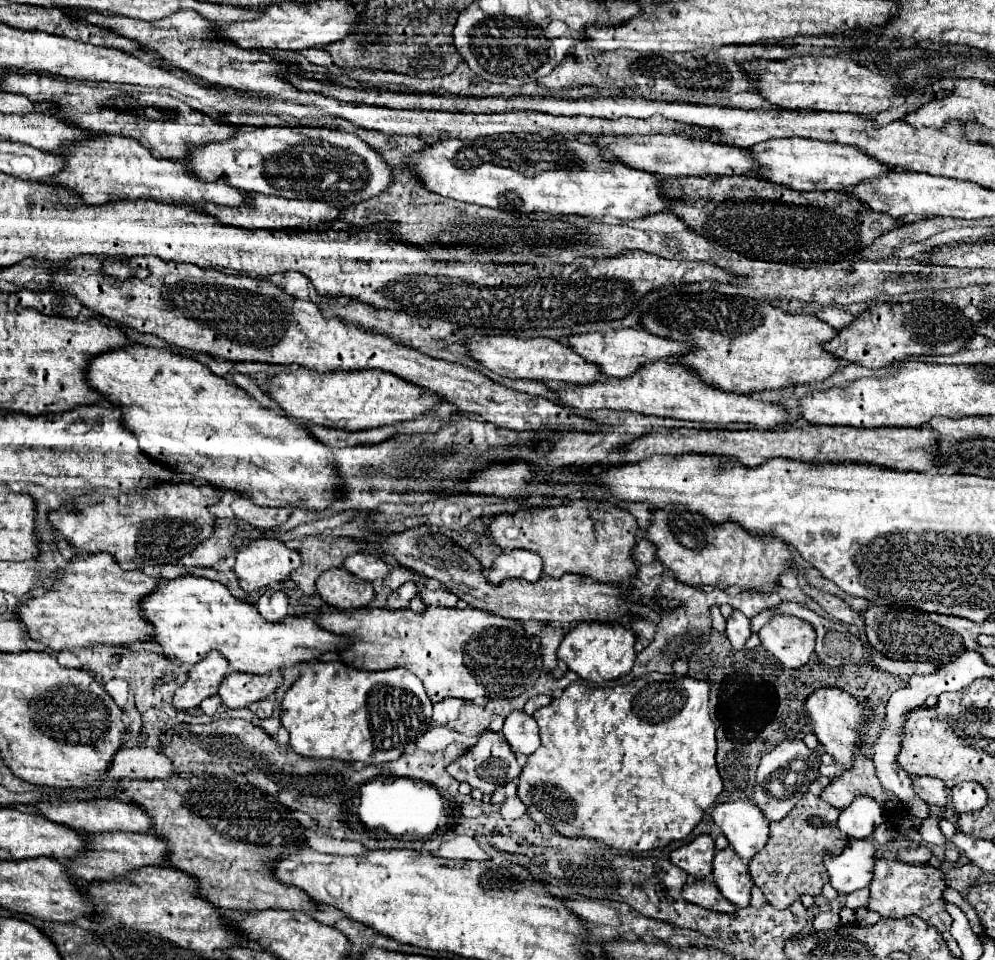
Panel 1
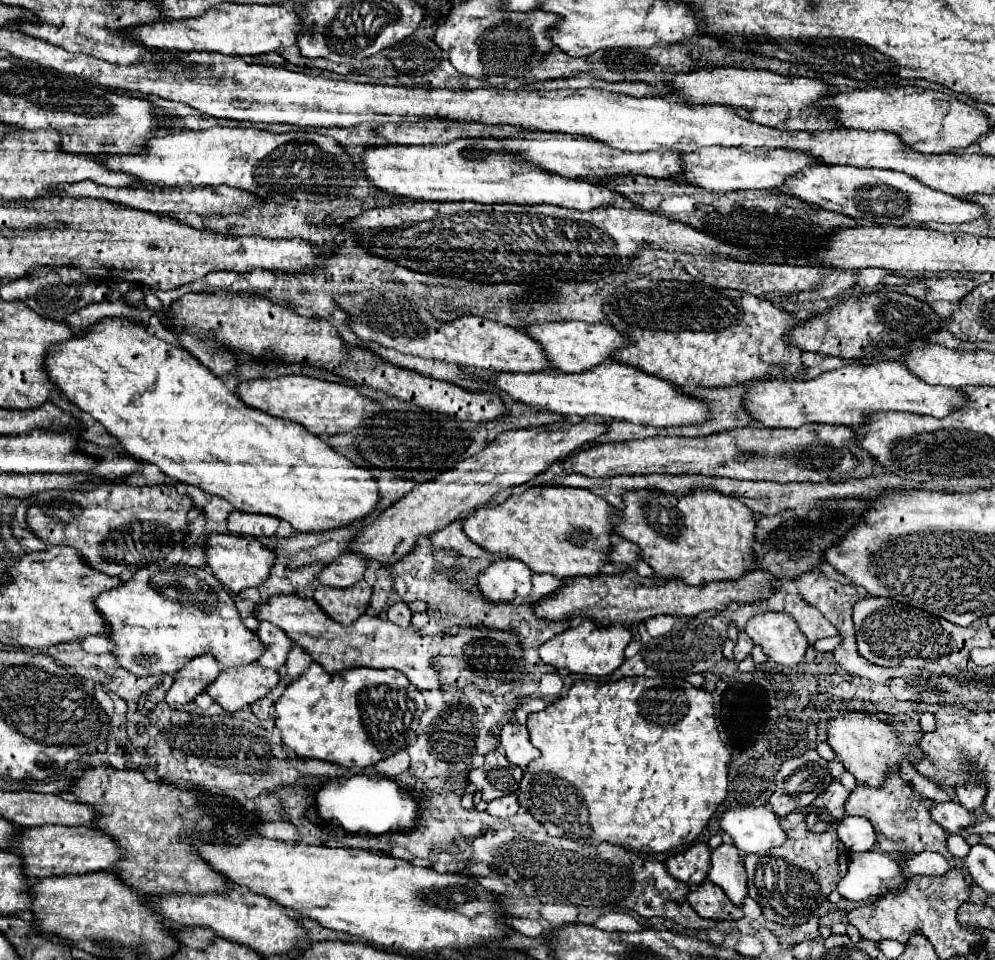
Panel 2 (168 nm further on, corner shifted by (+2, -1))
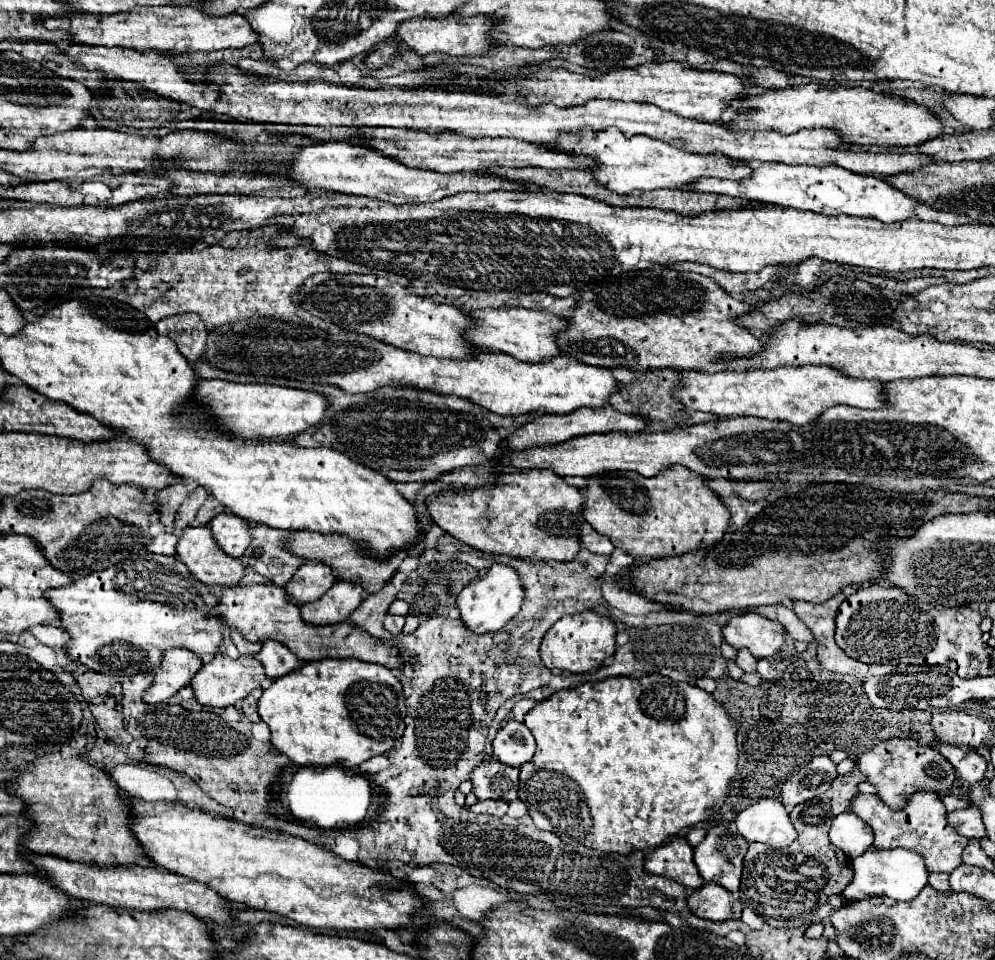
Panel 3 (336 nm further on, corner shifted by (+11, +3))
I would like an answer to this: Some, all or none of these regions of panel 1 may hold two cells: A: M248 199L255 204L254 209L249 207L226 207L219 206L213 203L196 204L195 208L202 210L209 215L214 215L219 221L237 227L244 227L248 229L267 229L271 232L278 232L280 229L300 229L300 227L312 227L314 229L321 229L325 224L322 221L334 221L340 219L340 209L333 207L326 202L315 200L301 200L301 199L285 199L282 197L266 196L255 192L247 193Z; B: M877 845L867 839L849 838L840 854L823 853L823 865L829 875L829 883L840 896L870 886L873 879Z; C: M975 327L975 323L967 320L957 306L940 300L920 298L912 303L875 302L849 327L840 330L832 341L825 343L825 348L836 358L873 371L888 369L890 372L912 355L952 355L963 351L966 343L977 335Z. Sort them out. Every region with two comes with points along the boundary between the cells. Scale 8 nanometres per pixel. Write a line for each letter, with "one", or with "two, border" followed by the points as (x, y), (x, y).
A: one
B: one
C: one

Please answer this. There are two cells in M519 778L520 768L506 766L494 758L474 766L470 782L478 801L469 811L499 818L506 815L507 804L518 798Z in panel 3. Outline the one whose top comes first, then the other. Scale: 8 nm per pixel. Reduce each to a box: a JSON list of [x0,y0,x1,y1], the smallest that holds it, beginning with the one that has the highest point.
[[470,758,520,803],[469,799,507,818]]

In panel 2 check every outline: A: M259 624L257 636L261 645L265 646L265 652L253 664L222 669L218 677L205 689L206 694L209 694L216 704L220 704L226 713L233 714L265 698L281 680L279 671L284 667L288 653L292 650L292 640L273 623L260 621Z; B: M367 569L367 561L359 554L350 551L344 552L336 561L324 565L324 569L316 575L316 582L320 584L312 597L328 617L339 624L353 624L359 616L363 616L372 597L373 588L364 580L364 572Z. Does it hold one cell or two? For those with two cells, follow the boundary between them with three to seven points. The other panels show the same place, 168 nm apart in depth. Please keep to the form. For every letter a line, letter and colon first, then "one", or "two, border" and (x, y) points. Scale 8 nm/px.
A: two, border (255, 663), (267, 667), (278, 671)
B: two, border (362, 578), (360, 581), (343, 588), (320, 585)

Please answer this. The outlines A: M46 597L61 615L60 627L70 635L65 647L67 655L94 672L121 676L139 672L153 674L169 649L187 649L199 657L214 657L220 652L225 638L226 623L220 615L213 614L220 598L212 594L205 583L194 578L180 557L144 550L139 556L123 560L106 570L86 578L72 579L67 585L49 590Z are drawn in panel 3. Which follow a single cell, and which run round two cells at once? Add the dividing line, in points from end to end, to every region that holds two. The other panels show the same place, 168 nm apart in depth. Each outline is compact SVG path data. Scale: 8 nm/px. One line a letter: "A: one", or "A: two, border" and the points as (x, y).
A: one

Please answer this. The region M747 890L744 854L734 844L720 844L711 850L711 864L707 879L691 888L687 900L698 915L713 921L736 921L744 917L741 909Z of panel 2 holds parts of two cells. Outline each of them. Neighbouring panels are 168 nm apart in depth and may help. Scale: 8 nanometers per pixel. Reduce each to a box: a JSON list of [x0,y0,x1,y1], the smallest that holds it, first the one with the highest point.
[[707,843,748,907],[687,879,744,921]]

